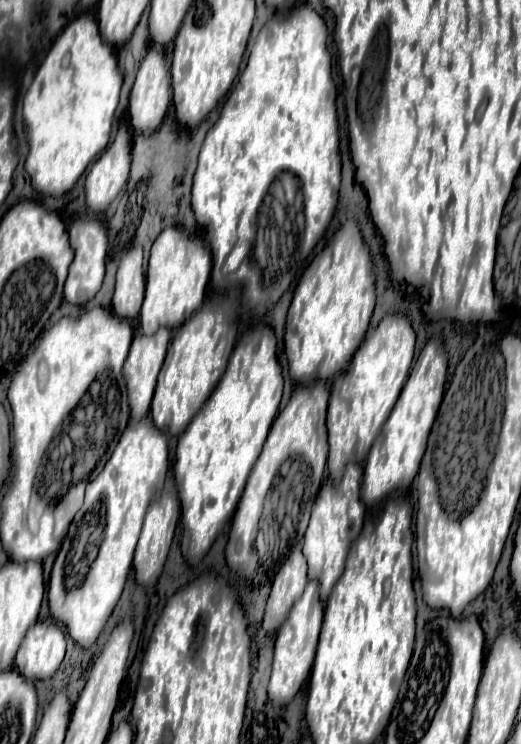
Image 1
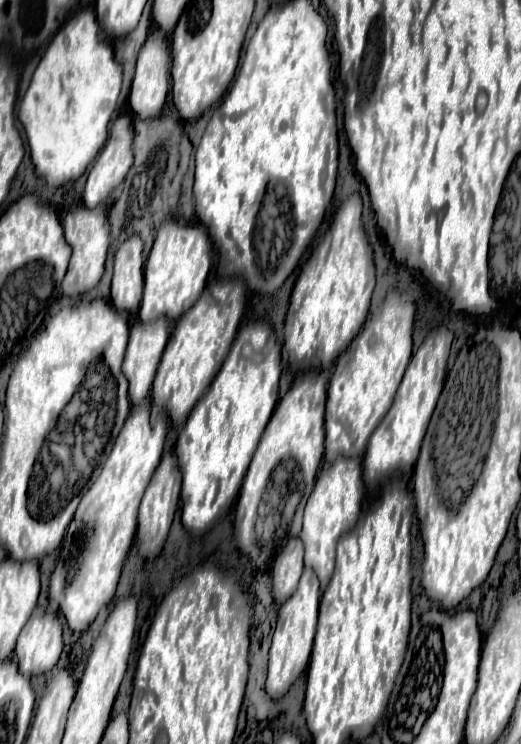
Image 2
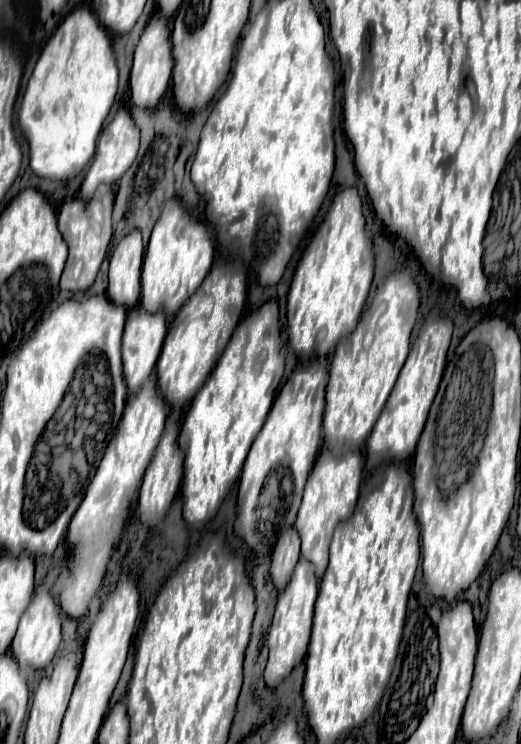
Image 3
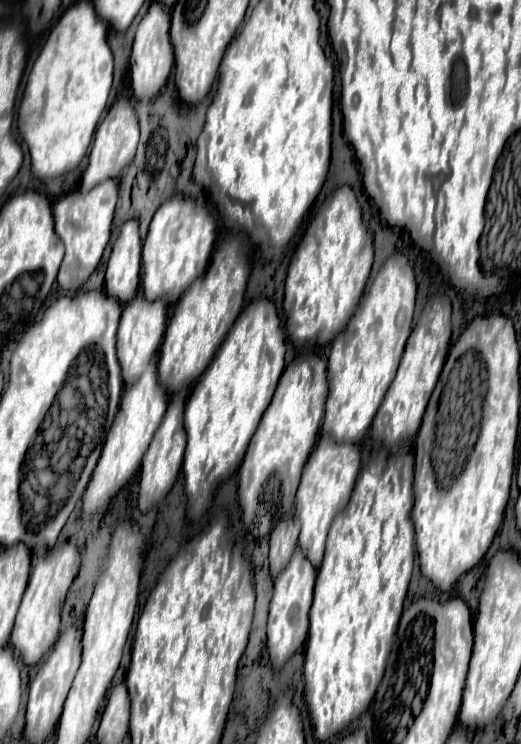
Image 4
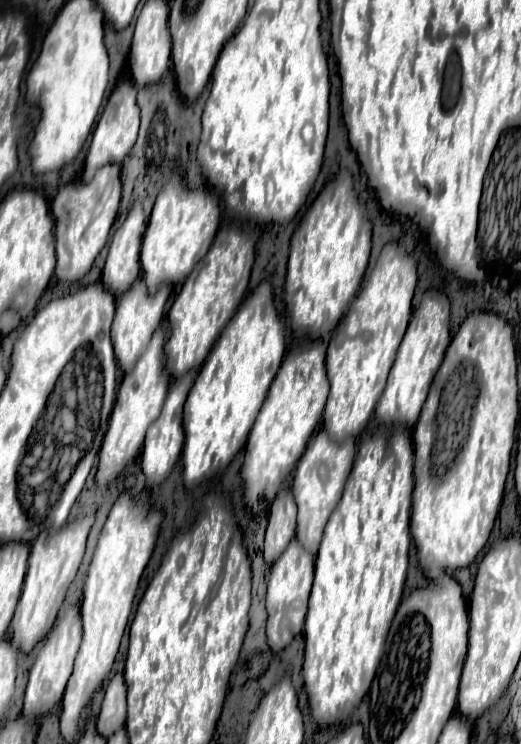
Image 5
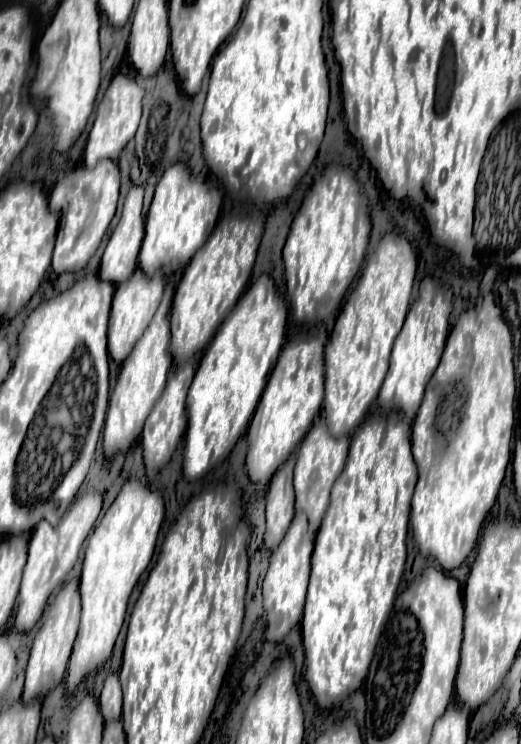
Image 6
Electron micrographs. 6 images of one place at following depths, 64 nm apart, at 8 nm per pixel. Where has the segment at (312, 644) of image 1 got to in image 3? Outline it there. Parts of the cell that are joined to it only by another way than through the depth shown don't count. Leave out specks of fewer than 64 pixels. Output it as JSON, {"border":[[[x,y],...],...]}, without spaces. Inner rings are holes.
{"border":[[[304,558],[298,560],[288,584],[278,592],[274,618],[268,632],[268,664],[266,664],[266,684],[274,688],[278,682],[282,682],[296,664],[300,664],[306,656],[308,642],[310,642],[310,628],[312,628],[312,614],[314,614],[314,602],[318,596],[318,578],[314,574],[312,564],[308,564]]]}

